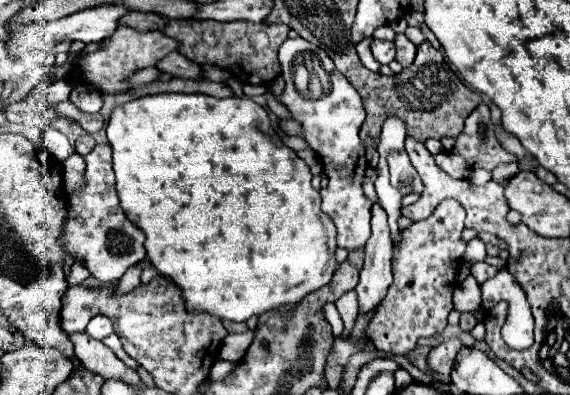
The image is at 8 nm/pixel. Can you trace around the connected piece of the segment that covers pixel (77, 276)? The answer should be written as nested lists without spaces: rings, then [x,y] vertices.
[[[73,264],[71,274],[67,276],[67,284],[75,286],[75,284],[81,284],[85,278],[89,278],[89,274],[85,272],[85,266],[83,264]]]

